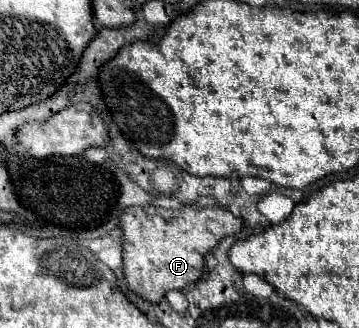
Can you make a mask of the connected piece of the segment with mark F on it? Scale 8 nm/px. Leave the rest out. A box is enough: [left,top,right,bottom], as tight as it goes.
[122,205,244,303]

